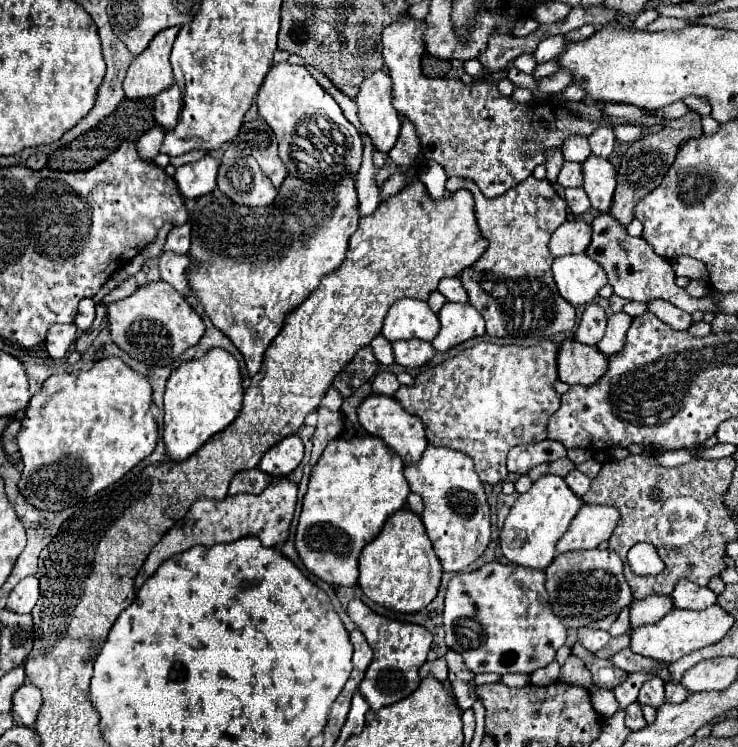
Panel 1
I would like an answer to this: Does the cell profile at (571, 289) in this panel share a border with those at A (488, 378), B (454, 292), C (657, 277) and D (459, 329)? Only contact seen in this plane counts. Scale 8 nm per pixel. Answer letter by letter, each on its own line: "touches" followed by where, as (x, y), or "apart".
A: apart
B: apart
C: touches (599, 265)
D: apart

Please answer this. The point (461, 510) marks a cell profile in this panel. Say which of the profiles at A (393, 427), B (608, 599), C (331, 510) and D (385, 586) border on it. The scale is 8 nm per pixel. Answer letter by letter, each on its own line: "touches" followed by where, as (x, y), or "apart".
A: touches (419, 458)
B: apart
C: touches (406, 479)
D: touches (431, 544)

